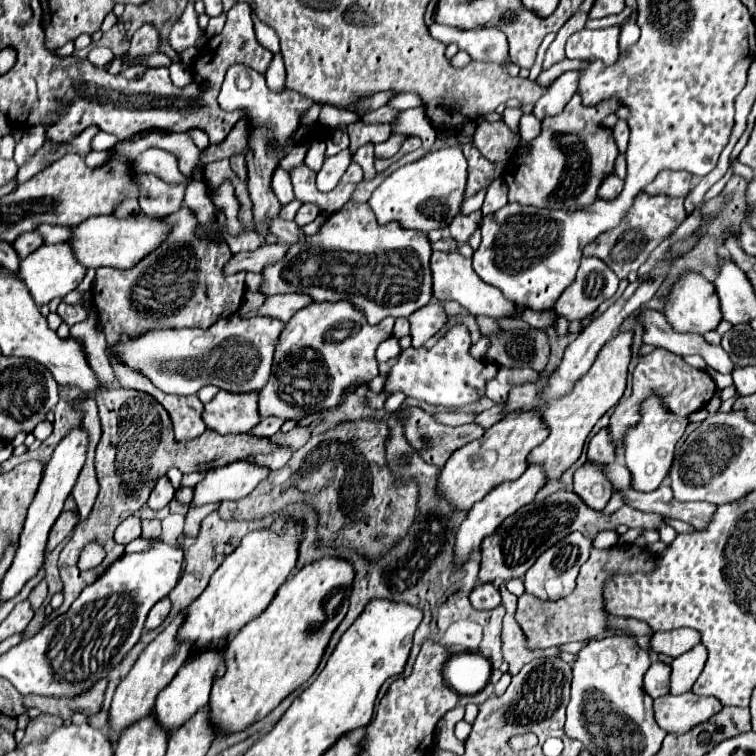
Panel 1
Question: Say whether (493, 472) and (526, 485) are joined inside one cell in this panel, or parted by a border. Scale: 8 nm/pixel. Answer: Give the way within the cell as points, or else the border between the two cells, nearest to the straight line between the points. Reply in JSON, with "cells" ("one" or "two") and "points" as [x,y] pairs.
{"cells":"two","points":[[469,510],[472,508],[472,505],[484,499],[500,483],[513,481],[521,477],[526,472],[529,464]]}

